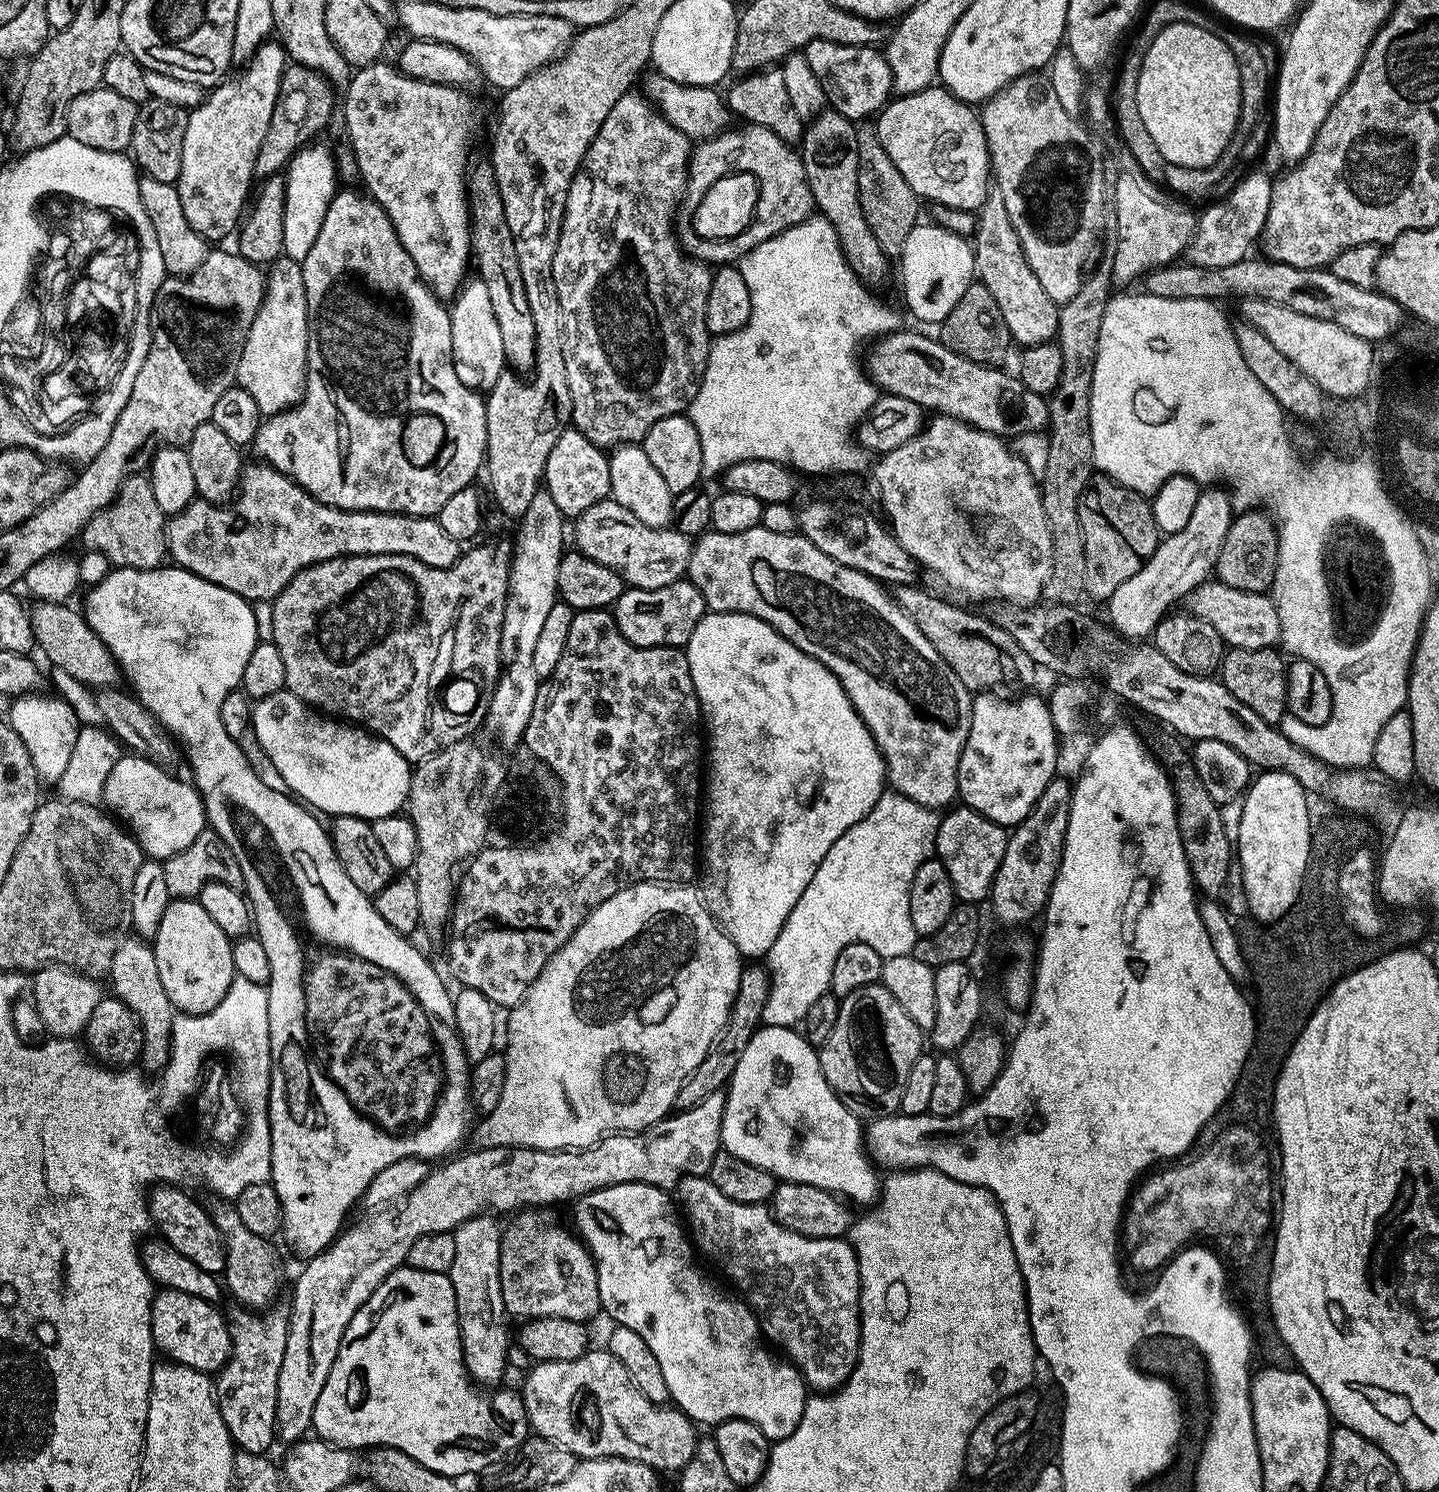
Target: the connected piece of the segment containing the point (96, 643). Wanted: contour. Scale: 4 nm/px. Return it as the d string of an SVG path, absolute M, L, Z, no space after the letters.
M36 602L30 608L32 633L36 639L35 647L44 651L44 656L53 669L65 669L92 690L115 688L121 683L122 673L110 650L94 634L92 627L84 621L83 611L67 608L64 602Z

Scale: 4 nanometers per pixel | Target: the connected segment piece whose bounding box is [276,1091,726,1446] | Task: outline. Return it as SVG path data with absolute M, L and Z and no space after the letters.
M723 1091L705 1092L699 1099L700 1101L693 1108L688 1108L685 1112L677 1111L659 1120L651 1128L645 1128L639 1134L606 1136L589 1148L577 1148L567 1152L547 1152L533 1148L501 1148L499 1152L471 1150L472 1152L466 1153L465 1156L457 1155L441 1163L444 1164L441 1168L433 1167L428 1177L410 1195L404 1197L397 1207L401 1208L396 1213L388 1212L392 1210L380 1210L377 1211L380 1212L377 1216L372 1216L369 1220L354 1225L353 1228L345 1227L333 1240L327 1252L318 1254L301 1267L304 1269L301 1270L300 1277L292 1288L292 1304L290 1303L288 1308L286 1354L282 1354L282 1371L278 1374L277 1437L281 1441L284 1439L285 1445L291 1446L309 1435L318 1394L322 1394L322 1386L326 1386L326 1378L330 1378L334 1358L338 1358L340 1343L346 1334L346 1326L350 1326L350 1318L358 1314L358 1310L367 1302L370 1294L374 1294L374 1290L382 1286L385 1278L407 1261L410 1246L414 1246L414 1242L418 1242L422 1234L453 1233L462 1222L481 1215L485 1210L491 1210L496 1214L501 1214L500 1212L512 1214L525 1206L560 1204L563 1200L575 1202L591 1192L619 1184L649 1184L672 1190L684 1176L703 1176L710 1170L710 1166L716 1161L722 1148L720 1130L726 1095Z

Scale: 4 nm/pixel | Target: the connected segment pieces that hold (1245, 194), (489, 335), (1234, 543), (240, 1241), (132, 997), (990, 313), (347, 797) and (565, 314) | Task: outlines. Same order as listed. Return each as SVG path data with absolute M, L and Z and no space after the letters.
M1249 171L1233 188L1229 196L1207 205L1204 213L1199 213L1198 223L1191 233L1186 249L1187 263L1203 268L1234 266L1234 262L1249 259L1252 247L1257 247L1264 234L1266 214L1270 210L1273 177L1264 172Z
M482 278L475 279L469 279L450 304L452 361L454 371L466 386L475 392L488 394L499 382L500 375L506 372L506 361L502 350L502 334L498 331L498 321L494 318L494 305L490 302L486 282Z
M1253 510L1233 515L1230 530L1226 530L1226 542L1222 542L1222 554L1218 554L1215 575L1221 584L1243 592L1267 593L1276 577L1279 549L1276 522L1267 511Z
M216 1202L220 1204L211 1205L210 1215L214 1226L218 1226L218 1234L222 1234L224 1243L224 1253L226 1262L222 1273L223 1283L226 1285L226 1292L233 1296L237 1305L243 1306L249 1310L267 1310L277 1303L276 1295L280 1292L280 1287L284 1284L284 1264L280 1261L281 1249L272 1245L273 1241L267 1236L254 1234L246 1222L242 1222L242 1214L238 1214L235 1203Z
M135 934L125 936L118 950L114 950L114 962L110 966L107 979L112 980L111 995L122 1001L140 1023L144 1039L144 1048L140 1051L140 1060L145 1064L143 1067L163 1069L172 1052L174 1009L166 994L166 986L162 986L162 978L158 975L158 962L154 958L152 944Z
M974 282L958 298L954 310L946 314L943 324L938 328L938 339L954 354L966 358L970 362L978 362L989 366L1000 366L1005 362L1008 351L1014 348L1010 330L1006 326L1006 318L1002 318L1002 310L998 310L998 302L994 302L994 294L986 285Z
M285 690L255 701L250 730L255 734L256 741L262 746L270 762L274 762L283 787L317 813L329 812L329 817L332 818L357 816L371 822L397 815L408 803L413 769L409 760L402 758L402 754L398 754L398 750L390 746L390 742L373 738L359 726L321 714L292 692Z
M632 90L625 92L622 98L618 98L614 110L606 114L606 122L602 122L602 130L598 130L594 142L590 142L590 150L586 150L580 169L576 171L570 182L570 190L566 194L562 230L552 267L552 281L556 287L560 303L560 317L564 323L566 382L573 402L571 423L579 432L586 434L590 442L594 442L605 450L618 448L622 444L640 444L650 430L650 426L654 426L654 422L664 420L668 416L681 415L698 394L704 371L708 365L710 347L710 337L706 326L706 298L710 290L713 269L703 260L696 260L689 256L680 247L674 231L674 217L688 186L688 162L692 159L694 144L643 95L635 96L634 93L635 91Z

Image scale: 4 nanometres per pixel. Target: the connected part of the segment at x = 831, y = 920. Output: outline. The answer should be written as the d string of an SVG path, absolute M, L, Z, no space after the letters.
M888 790L878 798L862 822L850 826L850 830L830 846L830 854L822 858L814 878L810 878L810 886L806 886L794 910L790 910L790 918L786 918L774 946L768 951L766 967L772 985L762 1010L765 1025L779 1028L799 1025L810 1005L830 991L834 958L854 942L874 946L874 950L885 958L911 953L918 937L914 922L910 922L910 882L914 882L918 866L933 859L940 821L941 817L933 809L906 798L901 792Z

